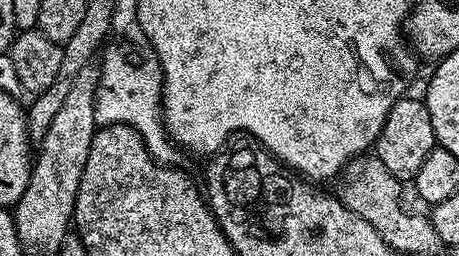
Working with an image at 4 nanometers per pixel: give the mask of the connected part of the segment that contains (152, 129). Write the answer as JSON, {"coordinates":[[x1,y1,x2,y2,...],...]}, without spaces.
{"coordinates":[[113,49,100,58,95,91,95,119,98,126,126,125,143,139,147,151,158,163,172,162,175,145,167,136,161,107,161,75,156,68,132,65,119,50]]}

